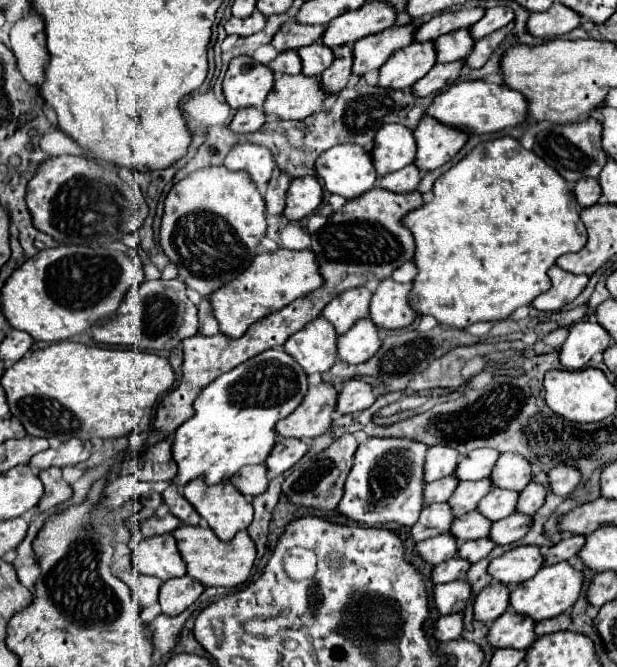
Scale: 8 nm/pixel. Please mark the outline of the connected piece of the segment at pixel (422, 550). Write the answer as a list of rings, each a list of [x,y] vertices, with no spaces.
[[[448,531],[424,541],[416,543],[416,551],[420,553],[420,557],[432,565],[438,565],[446,559],[452,559],[458,555],[458,539]]]

